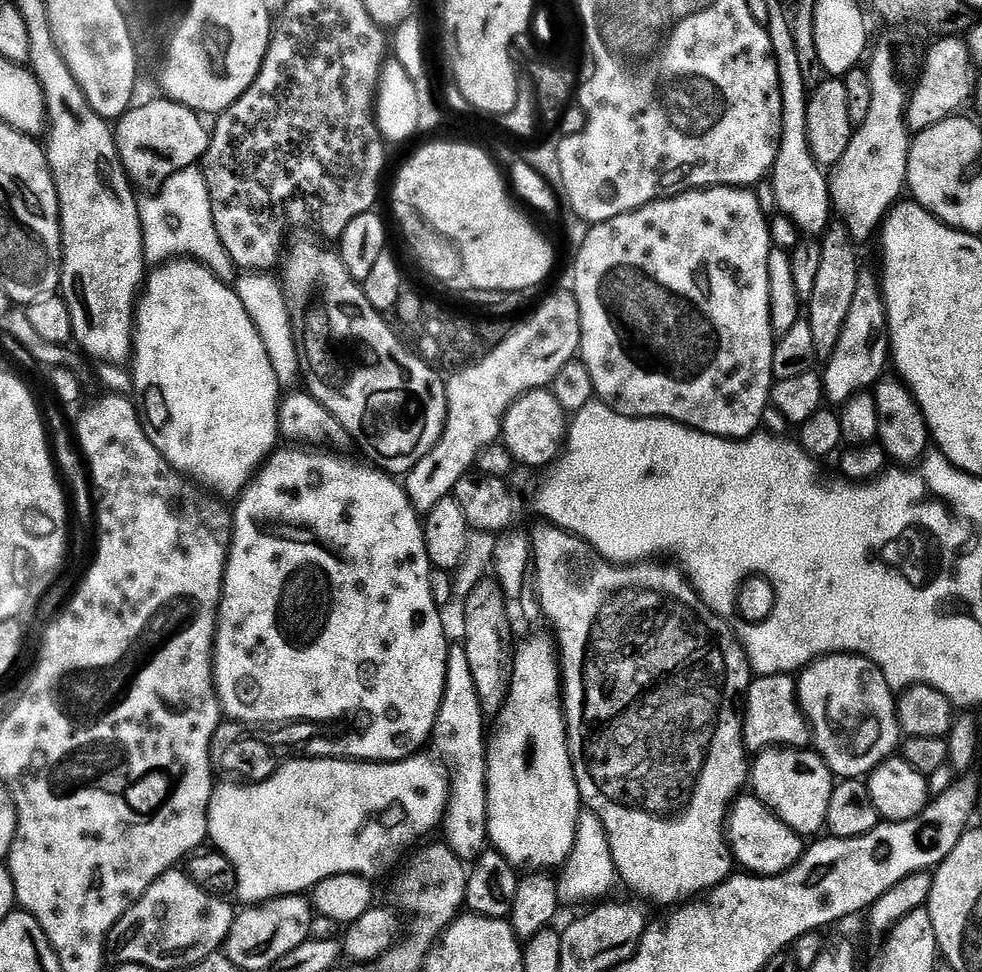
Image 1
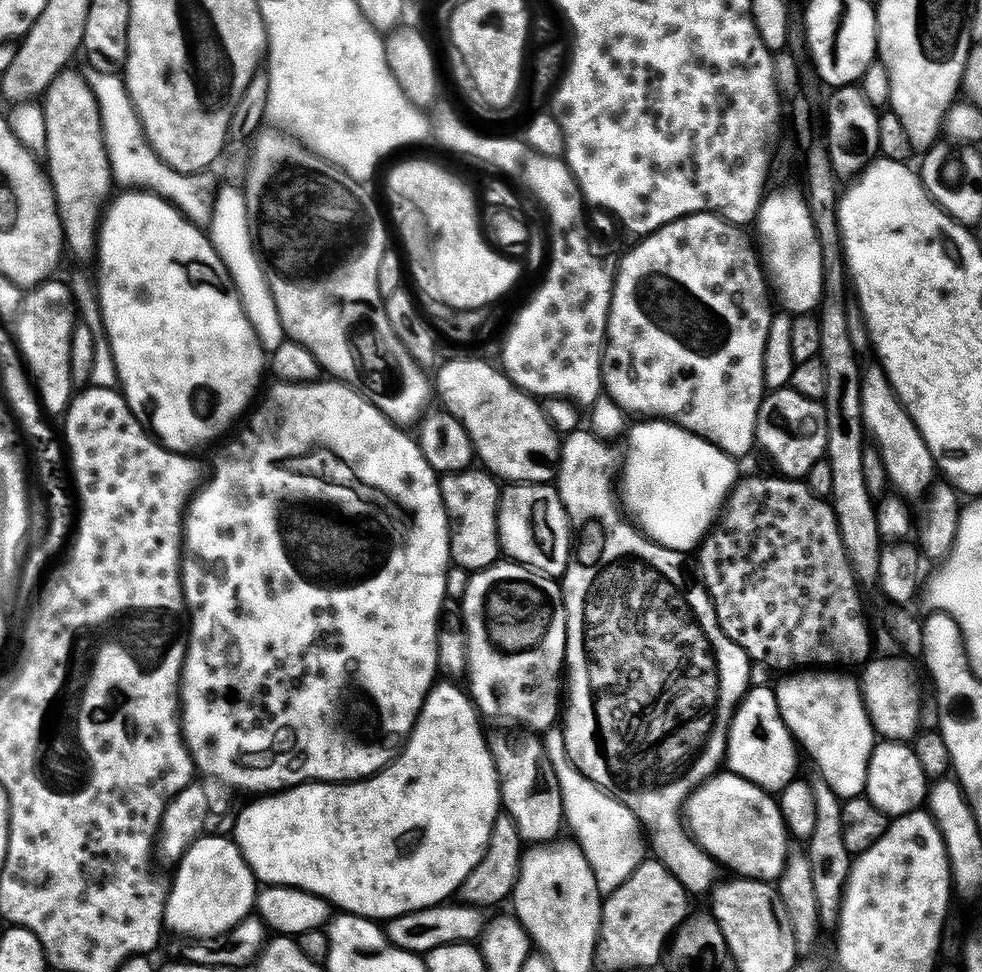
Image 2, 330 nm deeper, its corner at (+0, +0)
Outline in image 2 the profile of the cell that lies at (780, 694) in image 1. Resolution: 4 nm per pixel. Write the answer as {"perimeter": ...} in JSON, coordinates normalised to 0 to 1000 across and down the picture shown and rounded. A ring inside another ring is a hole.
{"perimeter":[[[767,707],[754,721],[745,748],[741,750],[739,790],[744,797],[772,809],[778,815],[793,817],[813,801],[815,778],[811,761],[792,730],[792,718],[783,708]]]}

